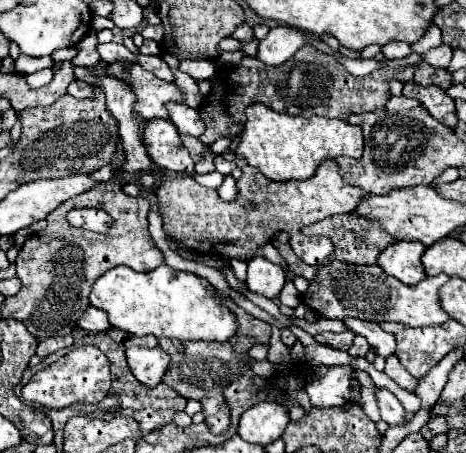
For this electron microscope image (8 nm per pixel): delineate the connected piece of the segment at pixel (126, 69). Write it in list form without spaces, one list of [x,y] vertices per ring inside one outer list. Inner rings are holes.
[[[112,62],[104,64],[102,72],[112,78],[120,78],[130,84],[136,94],[134,112],[144,120],[168,118],[166,102],[182,102],[182,92],[176,84],[164,82],[146,72],[138,62]]]

